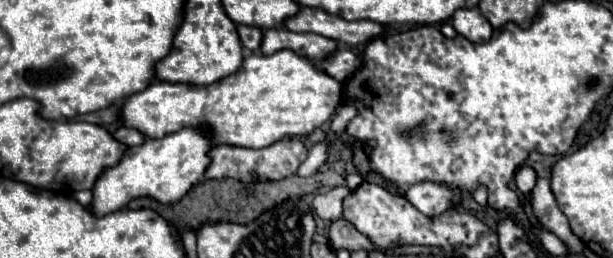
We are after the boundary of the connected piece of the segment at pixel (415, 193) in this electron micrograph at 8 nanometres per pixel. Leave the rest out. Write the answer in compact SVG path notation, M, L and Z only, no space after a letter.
M421 182L413 184L407 192L405 198L419 210L425 212L427 216L439 216L445 212L445 208L451 208L459 200L461 192L437 184L437 182Z

